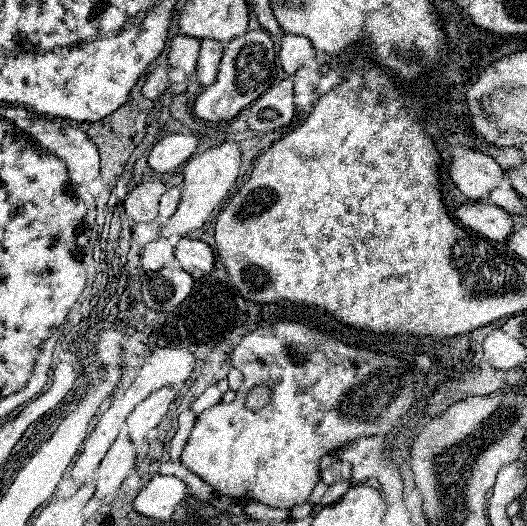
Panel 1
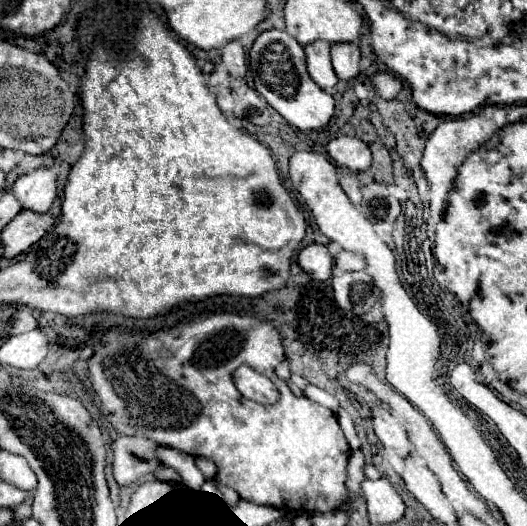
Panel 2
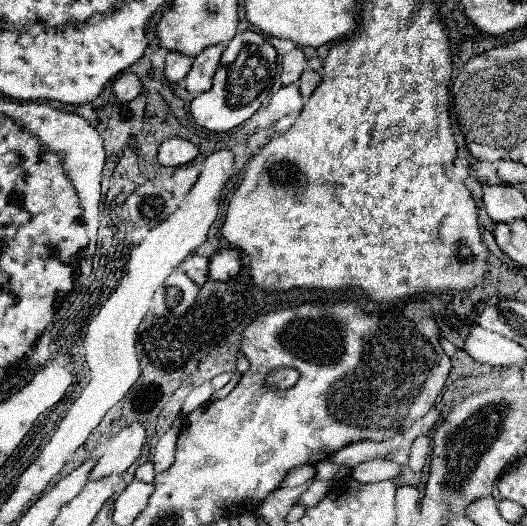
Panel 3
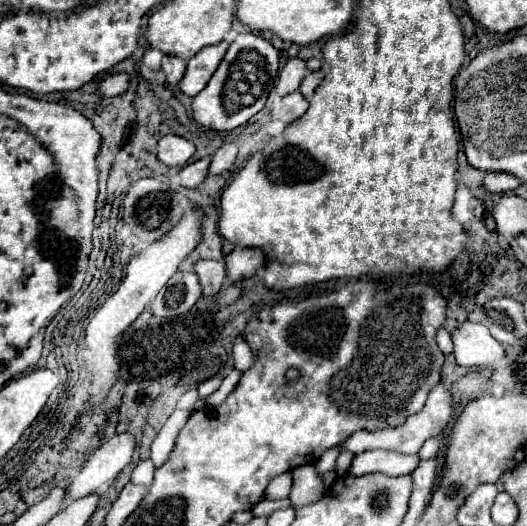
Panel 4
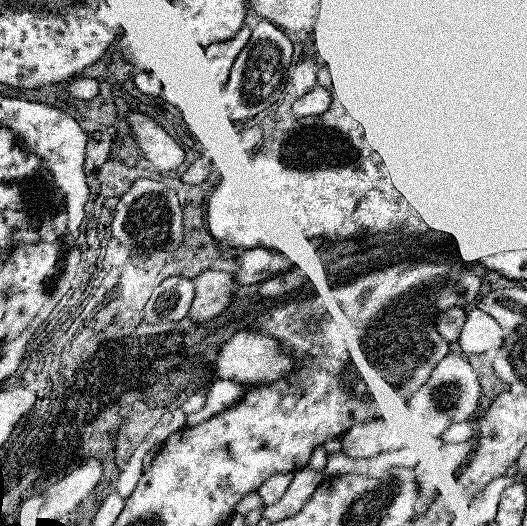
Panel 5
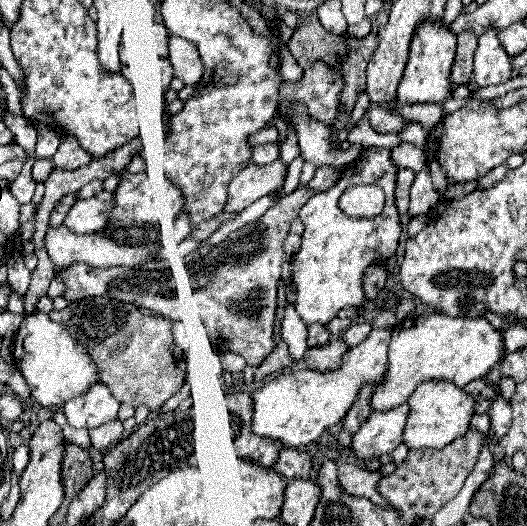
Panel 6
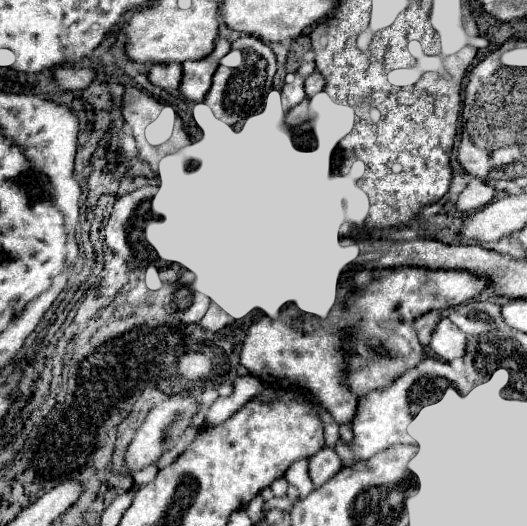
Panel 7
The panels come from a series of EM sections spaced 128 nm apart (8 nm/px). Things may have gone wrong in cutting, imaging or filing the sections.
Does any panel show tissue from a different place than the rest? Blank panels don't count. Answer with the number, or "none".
6

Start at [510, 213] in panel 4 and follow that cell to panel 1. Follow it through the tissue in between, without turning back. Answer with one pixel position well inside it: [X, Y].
[475, 175]

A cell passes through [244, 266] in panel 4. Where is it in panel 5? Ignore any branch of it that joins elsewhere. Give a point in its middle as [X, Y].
[260, 263]

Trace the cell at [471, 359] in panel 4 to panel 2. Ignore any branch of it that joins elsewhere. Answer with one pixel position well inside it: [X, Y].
[25, 352]

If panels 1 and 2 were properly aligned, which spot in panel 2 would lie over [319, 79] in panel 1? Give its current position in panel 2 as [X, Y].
[207, 79]

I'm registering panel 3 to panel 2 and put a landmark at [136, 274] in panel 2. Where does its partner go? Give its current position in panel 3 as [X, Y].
[390, 274]

